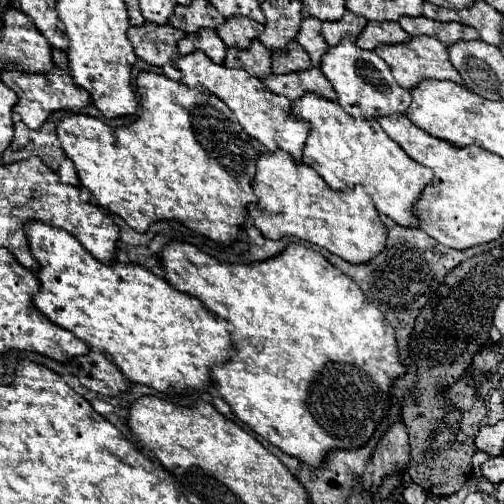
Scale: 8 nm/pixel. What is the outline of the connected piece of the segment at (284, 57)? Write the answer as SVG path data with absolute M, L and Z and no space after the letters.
M292 41L288 45L286 53L276 53L272 57L272 73L276 73L276 75L306 71L310 67L312 67L312 63L308 59L308 53L298 45L298 41Z

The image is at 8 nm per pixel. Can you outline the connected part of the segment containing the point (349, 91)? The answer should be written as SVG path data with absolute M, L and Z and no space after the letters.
M344 39L344 43L330 47L322 57L322 73L334 85L338 93L338 103L342 109L354 119L380 119L386 115L406 115L412 95L404 91L392 77L390 67L380 59L374 51L364 51L352 41Z

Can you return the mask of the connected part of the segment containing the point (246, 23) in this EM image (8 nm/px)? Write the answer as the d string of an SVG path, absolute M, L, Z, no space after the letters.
M230 19L218 31L218 37L224 41L224 45L236 49L248 49L258 35L260 35L260 25L252 23L250 19Z

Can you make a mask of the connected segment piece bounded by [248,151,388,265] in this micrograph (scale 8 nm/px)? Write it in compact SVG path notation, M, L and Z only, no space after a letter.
M264 153L256 163L254 193L258 205L248 207L248 215L266 239L296 237L300 241L328 249L348 263L370 263L384 251L388 229L372 199L356 185L352 191L332 191L324 179L308 165L296 165L284 153Z

